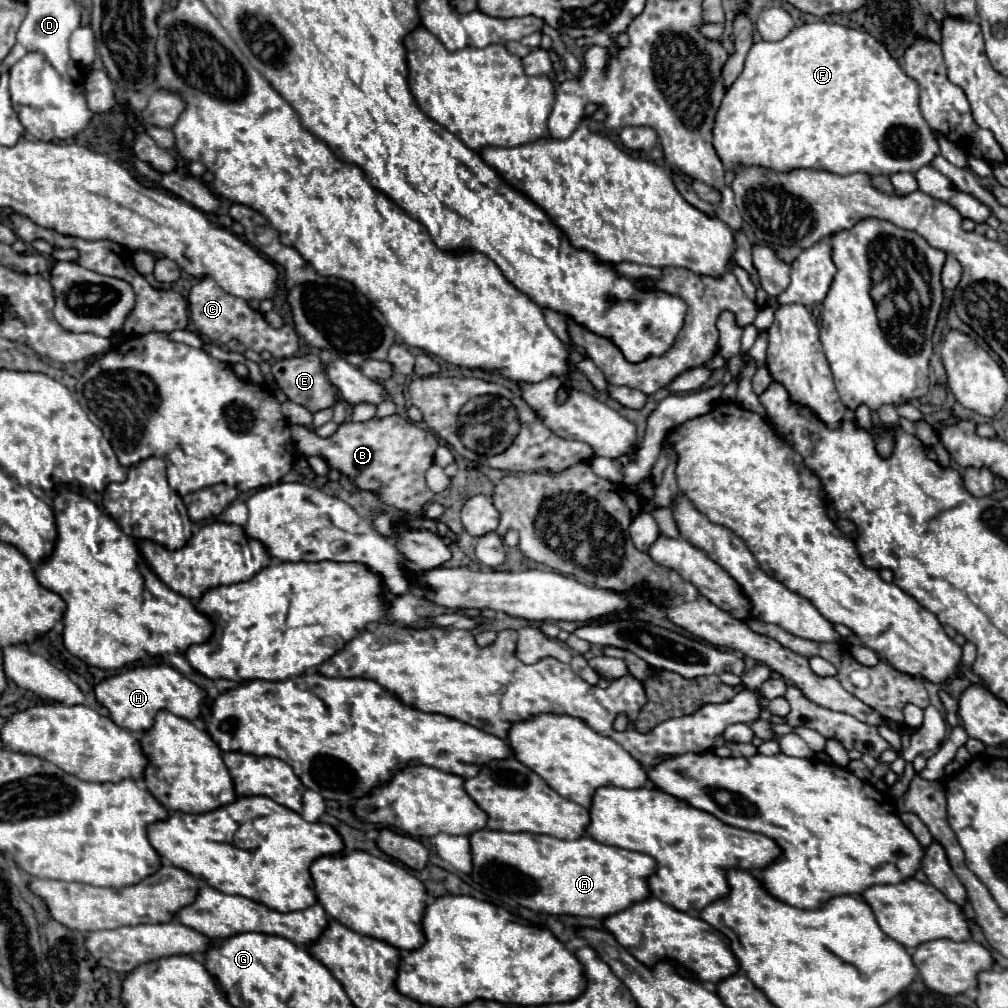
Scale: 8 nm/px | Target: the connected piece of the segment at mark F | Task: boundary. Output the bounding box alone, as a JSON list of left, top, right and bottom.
[714,21,940,175]

